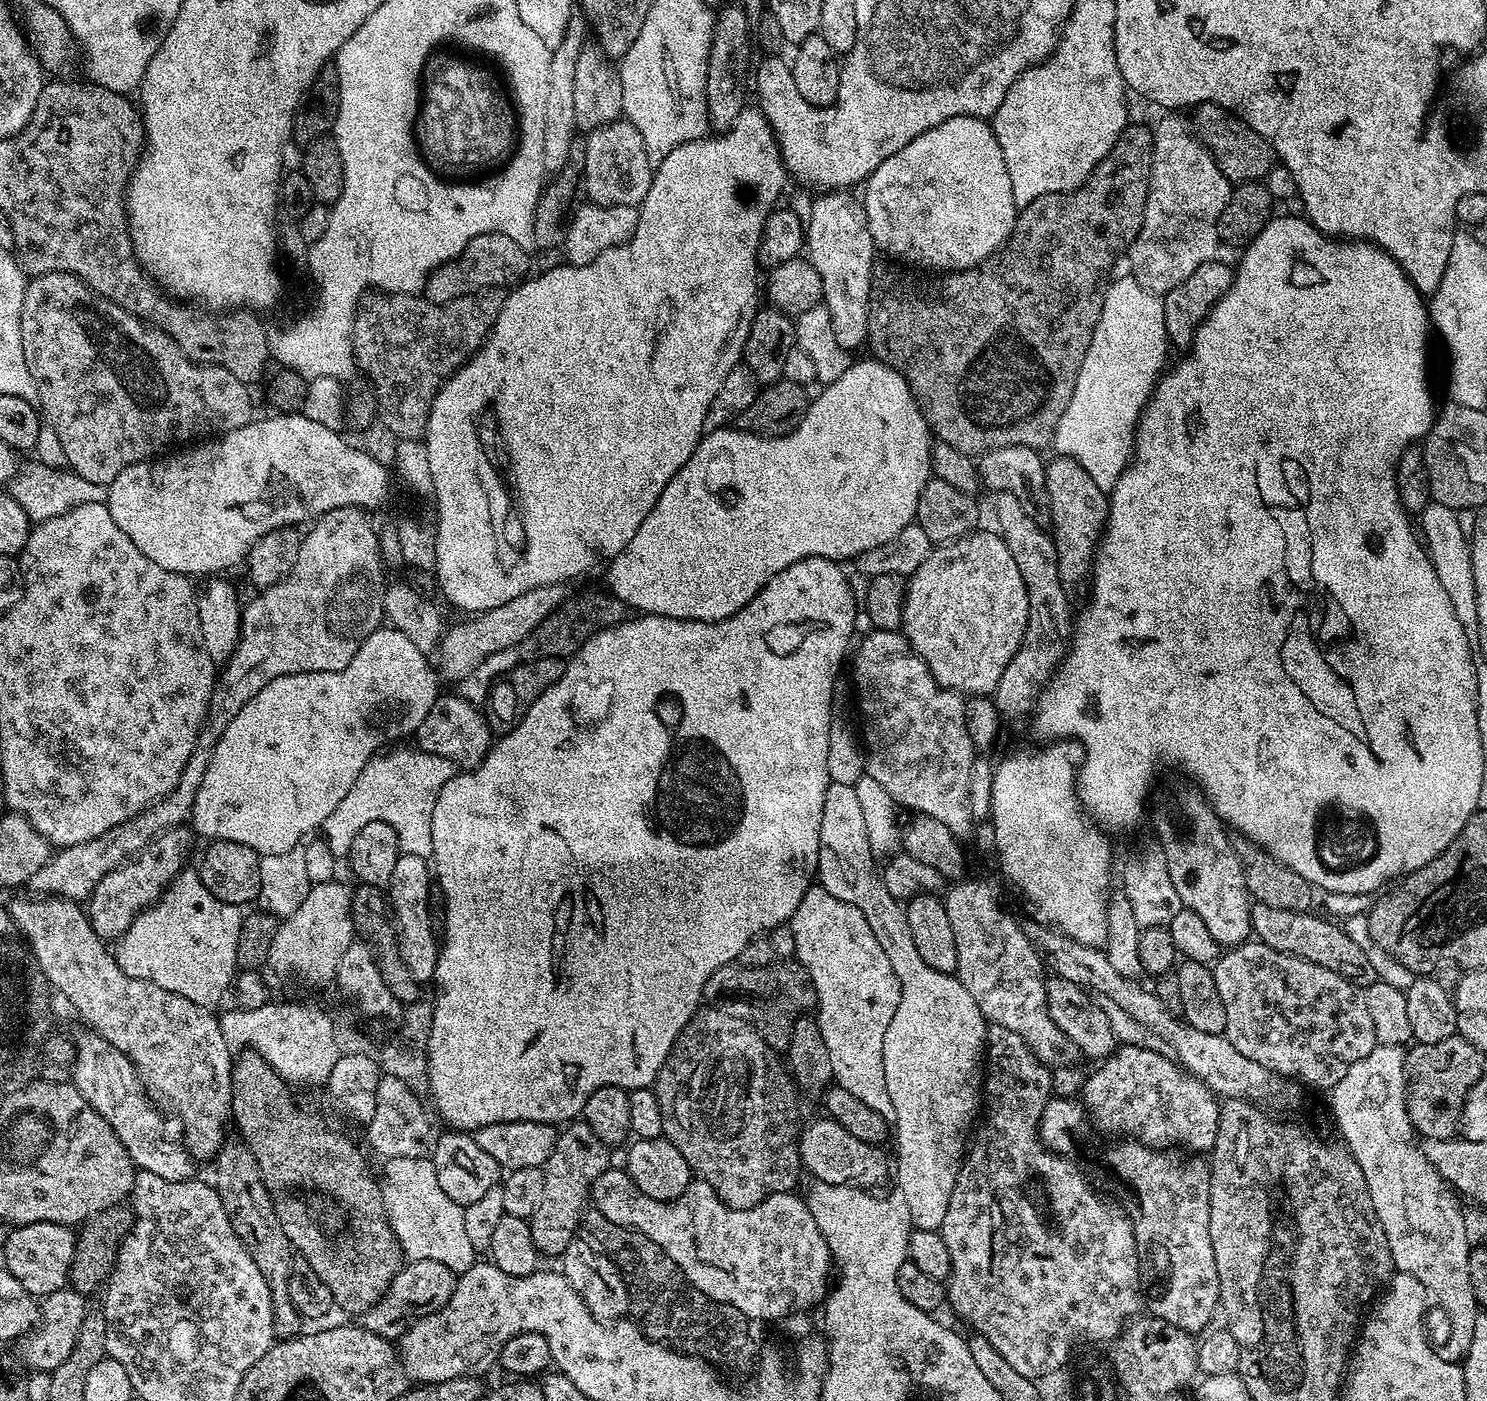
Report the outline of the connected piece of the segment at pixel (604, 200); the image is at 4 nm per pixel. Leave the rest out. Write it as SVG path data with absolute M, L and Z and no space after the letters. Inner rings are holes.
M619 118L589 131L586 138L582 188L588 191L587 199L593 204L643 204L650 190L654 161L648 156L642 134L626 118Z

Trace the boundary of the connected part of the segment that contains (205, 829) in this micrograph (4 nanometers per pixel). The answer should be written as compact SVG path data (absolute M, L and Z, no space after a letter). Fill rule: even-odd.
M381 626L374 634L370 634L370 638L366 638L366 642L362 642L358 654L354 654L354 658L350 658L350 666L337 672L303 672L293 676L274 678L274 682L262 686L262 690L258 690L258 694L254 694L254 698L250 702L246 702L246 706L242 706L242 710L238 710L238 718L234 718L234 722L230 722L230 726L226 726L216 747L216 753L212 756L210 766L206 770L206 778L202 778L202 786L198 786L198 794L194 798L190 817L190 824L195 835L197 837L205 836L205 841L208 842L213 840L242 842L242 846L250 846L254 851L259 852L261 857L286 854L305 838L311 837L315 833L312 831L315 828L317 831L326 822L327 816L333 813L338 802L349 793L368 760L371 760L383 749L380 747L388 739L396 740L399 736L411 737L422 722L422 718L426 718L426 714L430 714L430 706L434 706L438 689L436 689L436 676L432 673L428 660L429 657L420 652L418 646L414 646L414 642L410 642L410 638L406 638L406 634L402 634L397 628L391 626Z

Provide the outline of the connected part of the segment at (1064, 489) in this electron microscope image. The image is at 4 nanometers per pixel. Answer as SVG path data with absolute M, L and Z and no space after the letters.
M1067 457L1049 459L1046 464L1046 490L1050 494L1050 510L1052 511L1052 526L1050 535L1056 544L1058 554L1058 582L1062 582L1062 590L1069 602L1076 602L1080 595L1087 593L1090 588L1089 580L1092 575L1092 566L1096 562L1096 550L1100 546L1108 523L1109 497L1105 489L1094 486L1094 480Z

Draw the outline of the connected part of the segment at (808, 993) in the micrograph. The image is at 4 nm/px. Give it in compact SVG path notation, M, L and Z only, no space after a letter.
M733 962L714 970L710 978L706 978L703 999L712 1006L728 1006L731 1000L737 1000L742 1007L748 1008L746 1013L755 1032L760 1035L773 1052L780 1054L788 1047L788 1035L799 1016L805 1015L816 1003L816 991L812 988L812 982L808 979L807 972L796 962L781 962L767 964L757 968L747 968L744 964Z

